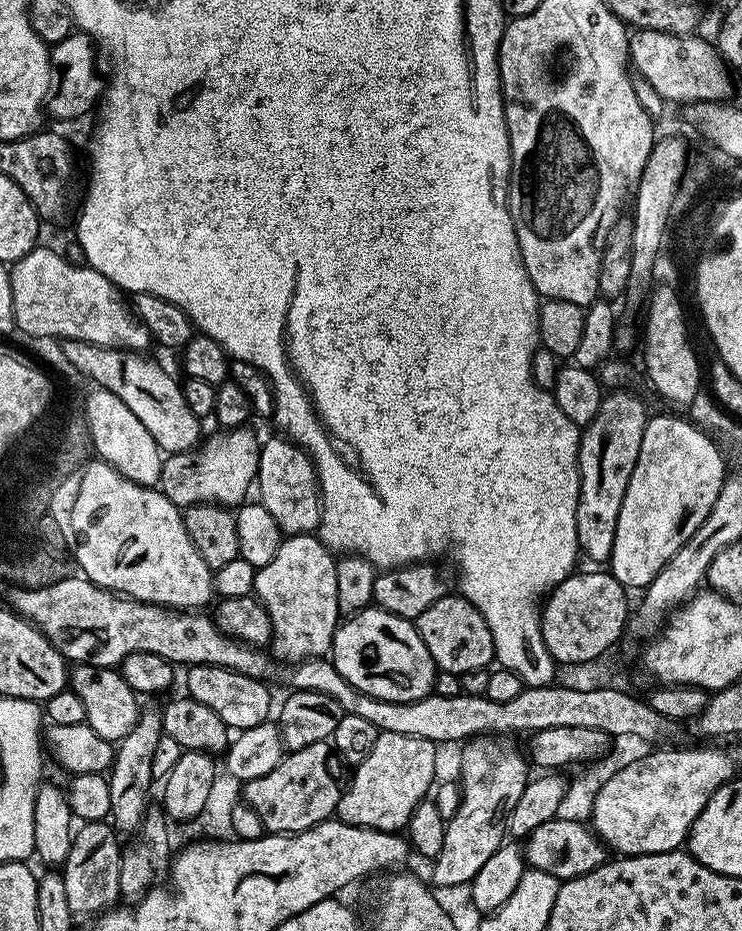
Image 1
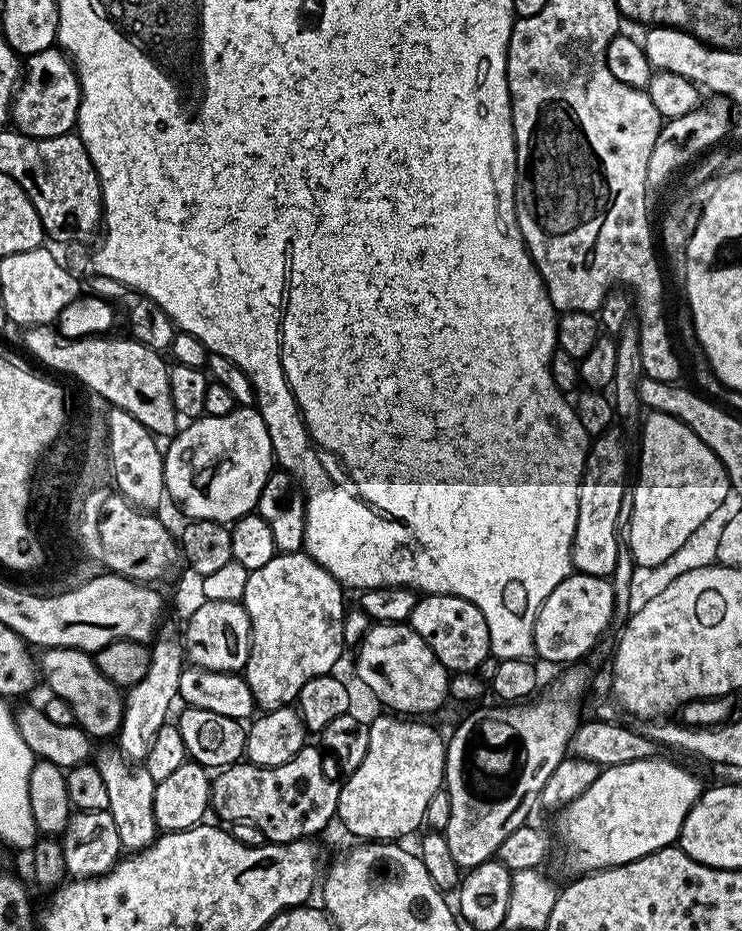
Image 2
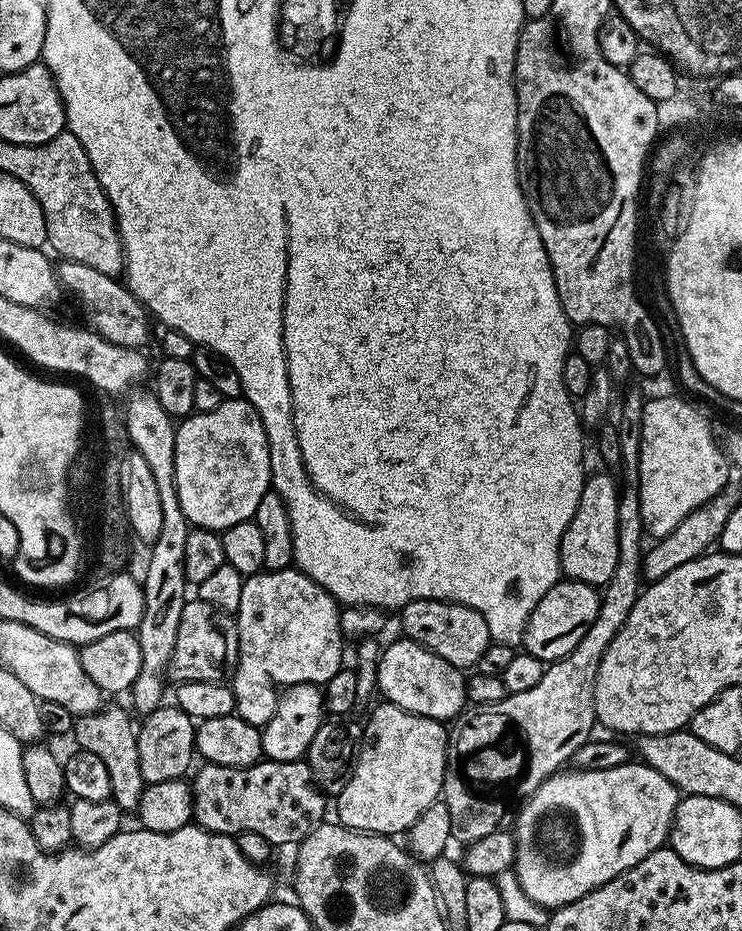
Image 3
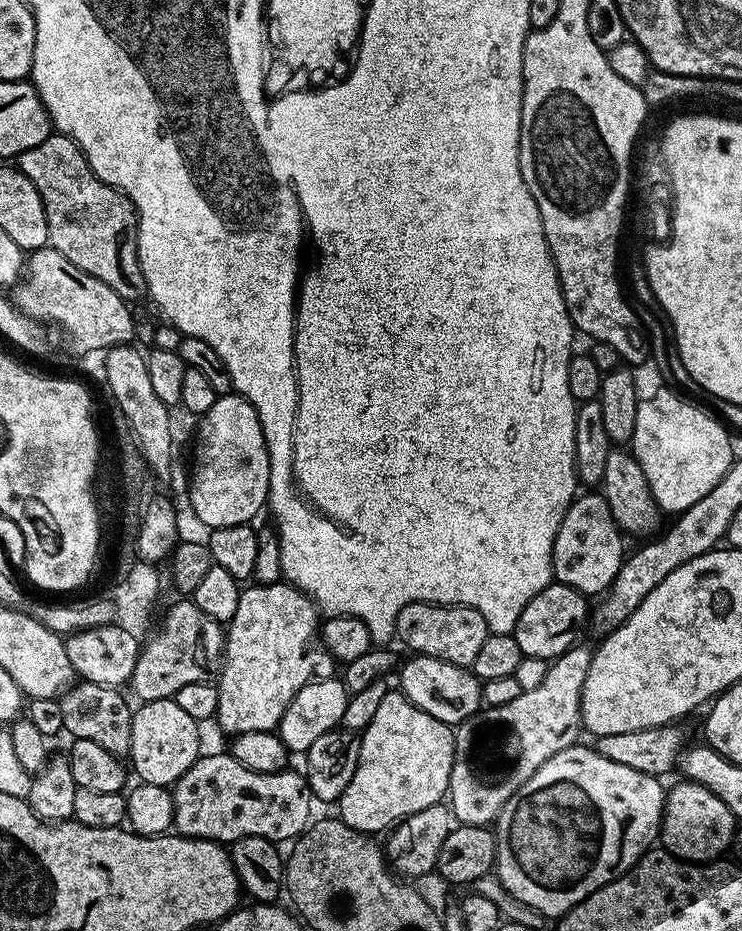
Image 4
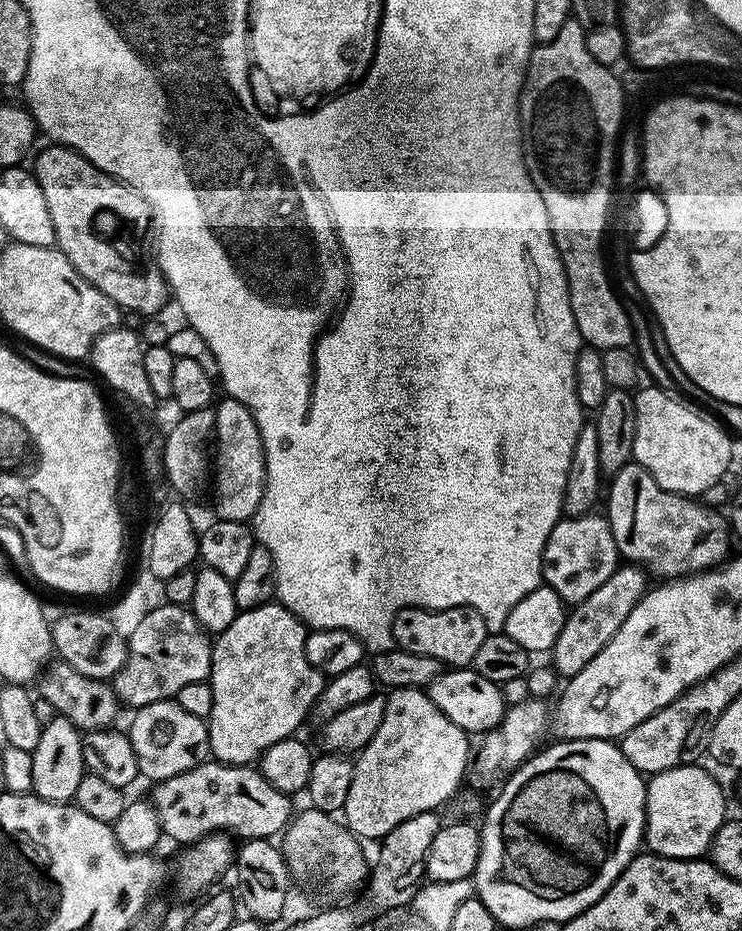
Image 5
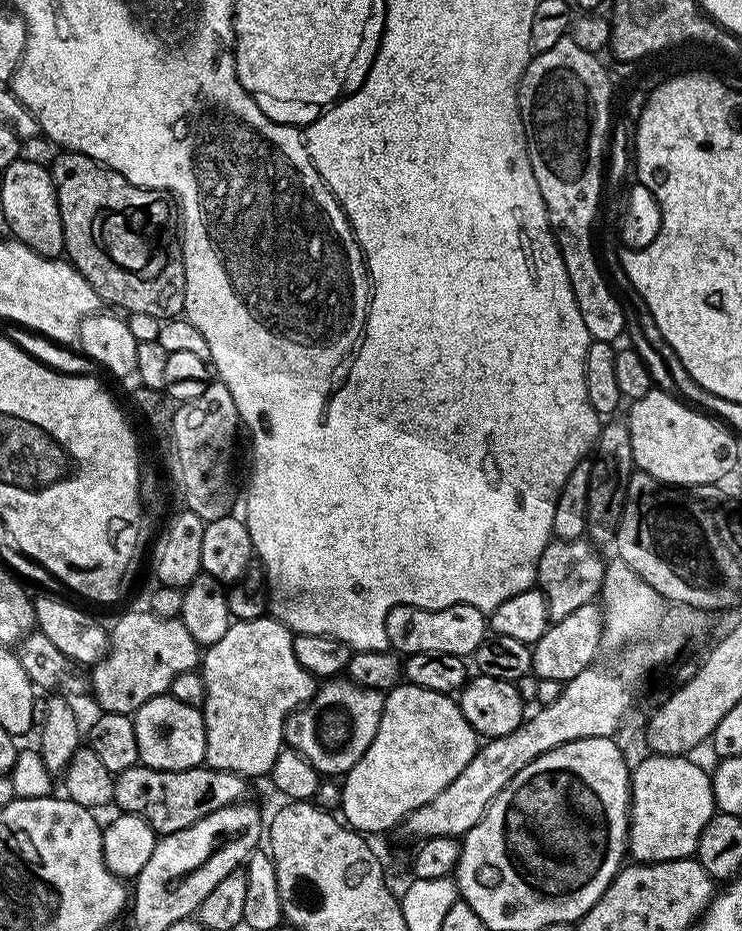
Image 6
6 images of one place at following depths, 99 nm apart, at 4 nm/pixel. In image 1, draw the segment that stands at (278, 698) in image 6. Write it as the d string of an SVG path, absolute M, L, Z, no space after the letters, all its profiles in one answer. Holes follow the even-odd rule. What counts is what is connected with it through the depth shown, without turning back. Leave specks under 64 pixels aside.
M319 535L289 536L278 546L278 554L266 566L256 569L256 599L266 606L272 623L271 655L284 662L295 662L309 658L324 658L331 653L336 625L340 623L338 606L337 557L323 544Z

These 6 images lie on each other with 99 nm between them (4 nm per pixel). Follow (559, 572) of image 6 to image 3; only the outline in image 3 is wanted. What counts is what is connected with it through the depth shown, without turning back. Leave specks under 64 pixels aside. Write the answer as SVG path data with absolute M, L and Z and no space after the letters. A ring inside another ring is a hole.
M596 472L587 477L582 486L582 498L578 498L578 510L574 510L574 518L570 518L570 526L562 534L560 543L560 571L567 579L586 582L593 586L603 586L610 582L610 574L618 566L618 480L615 475L607 476L604 472Z

